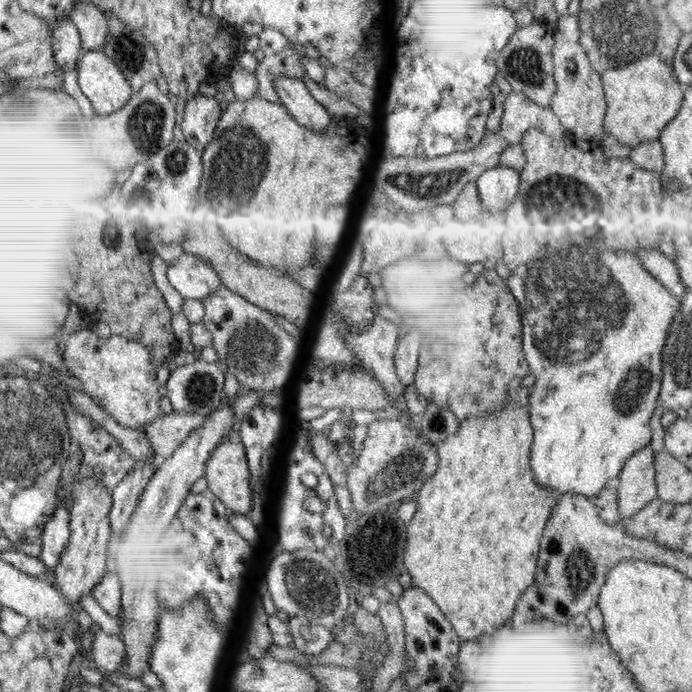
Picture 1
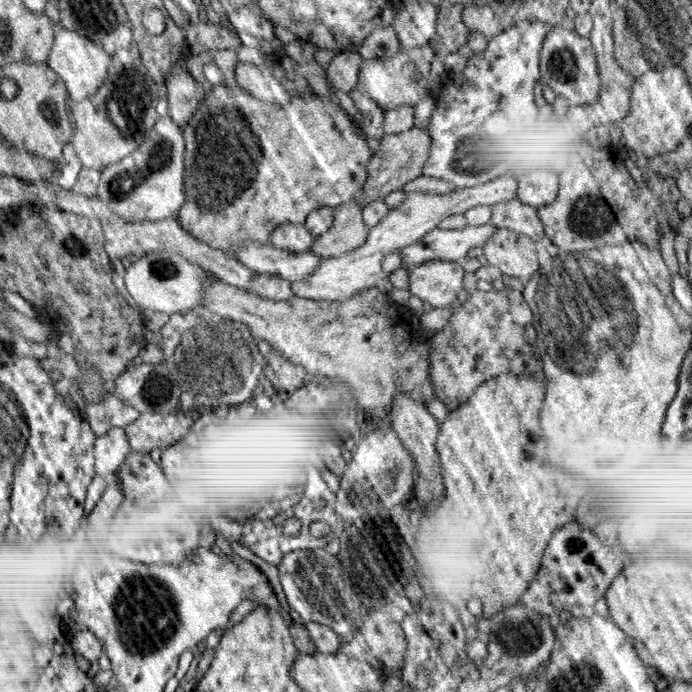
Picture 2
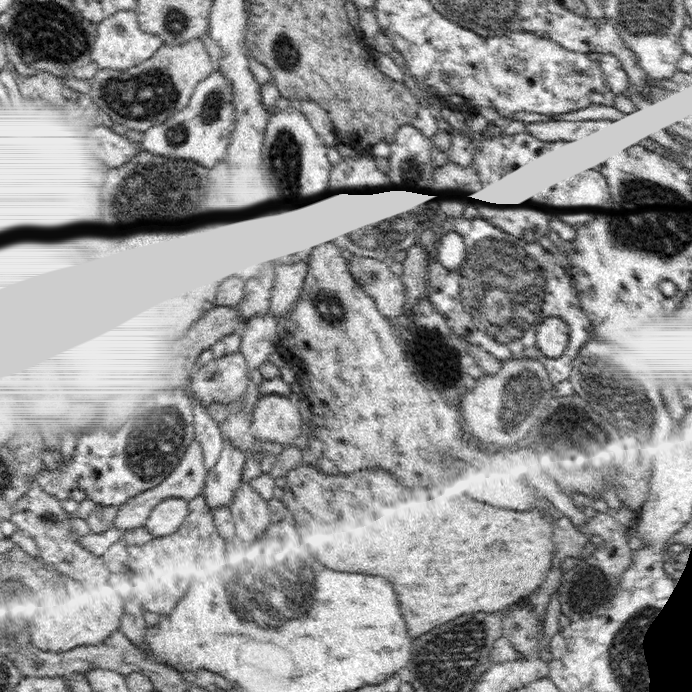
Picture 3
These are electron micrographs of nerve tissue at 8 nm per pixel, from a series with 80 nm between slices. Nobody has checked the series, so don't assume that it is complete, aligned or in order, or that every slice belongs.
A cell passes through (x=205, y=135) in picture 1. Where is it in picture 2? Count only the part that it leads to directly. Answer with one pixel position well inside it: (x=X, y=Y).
(x=183, y=94)

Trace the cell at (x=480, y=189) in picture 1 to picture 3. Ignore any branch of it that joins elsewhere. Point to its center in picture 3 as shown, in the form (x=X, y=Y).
(x=166, y=517)

